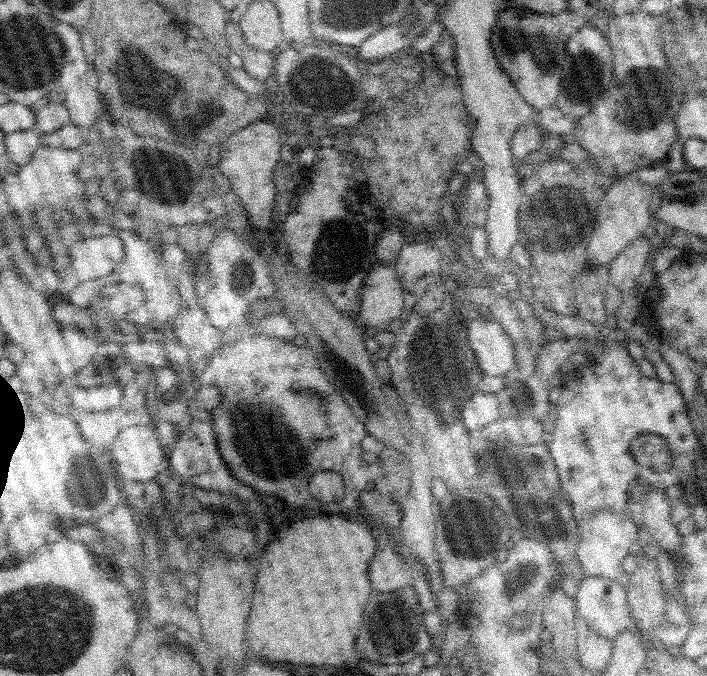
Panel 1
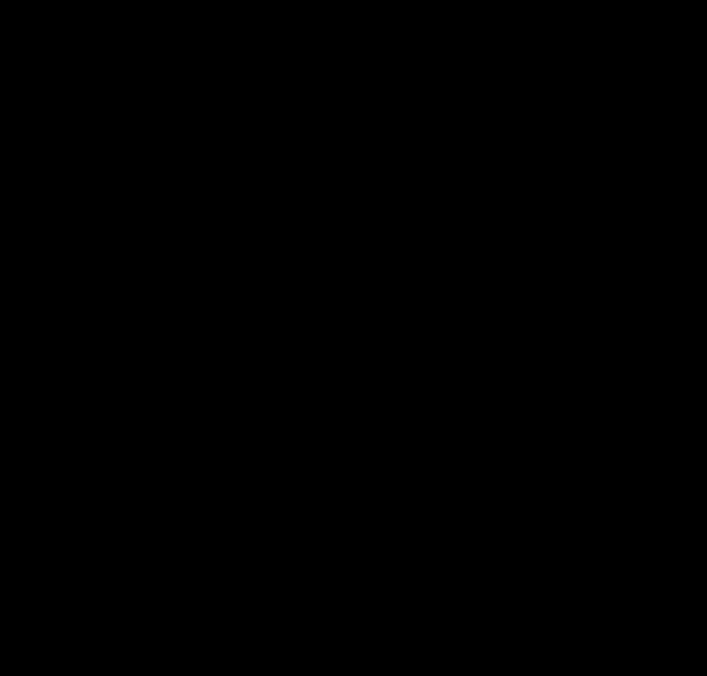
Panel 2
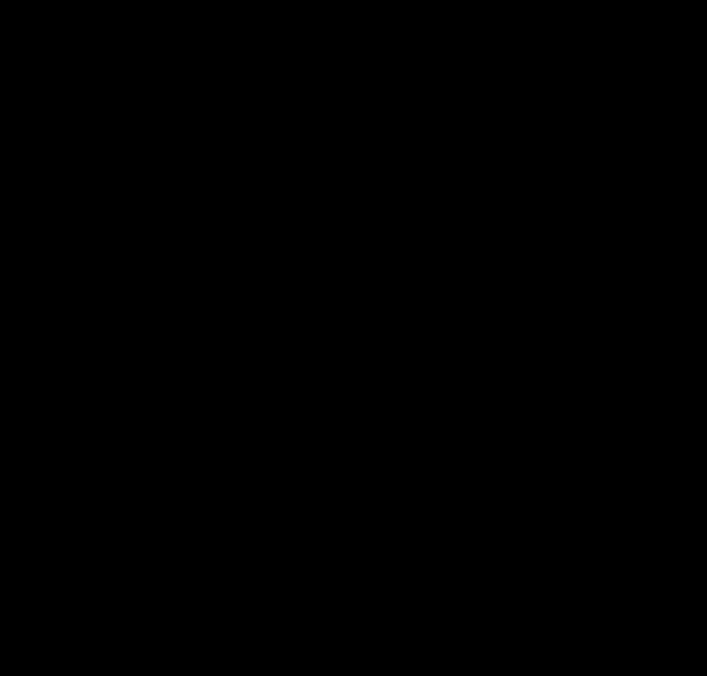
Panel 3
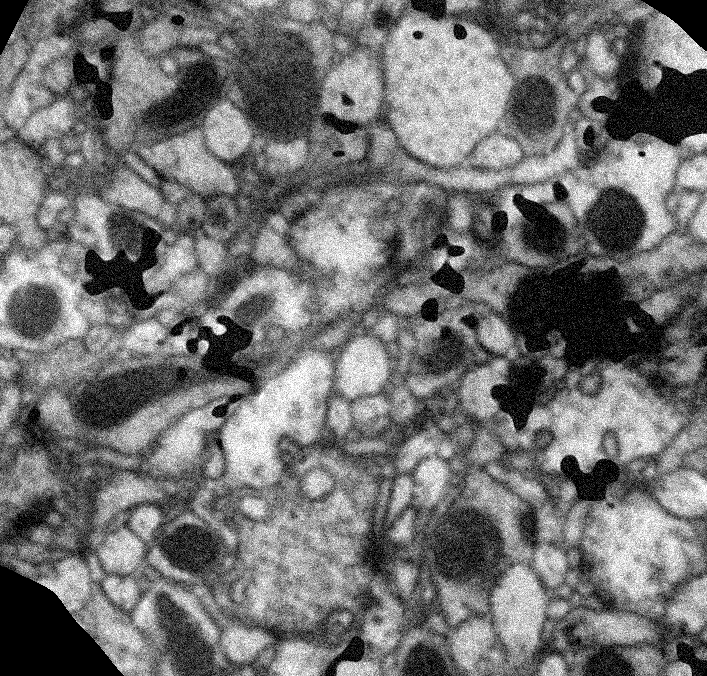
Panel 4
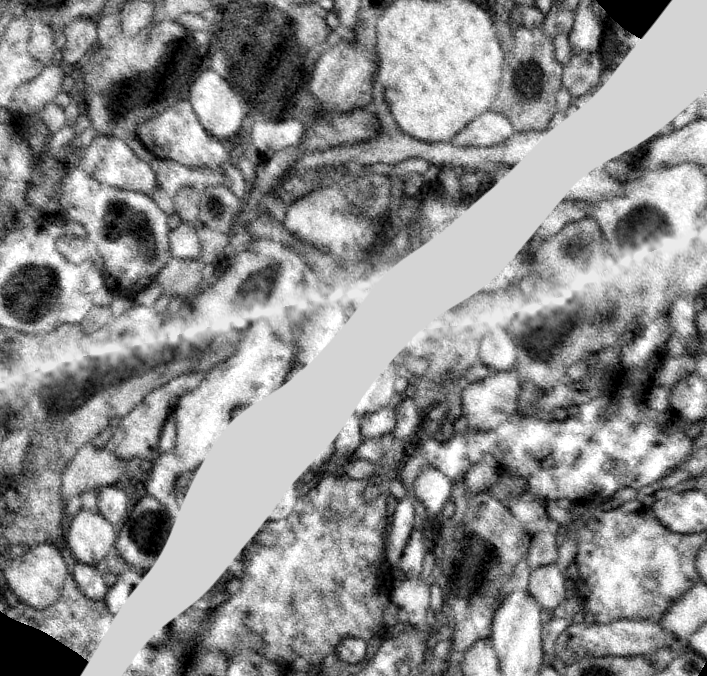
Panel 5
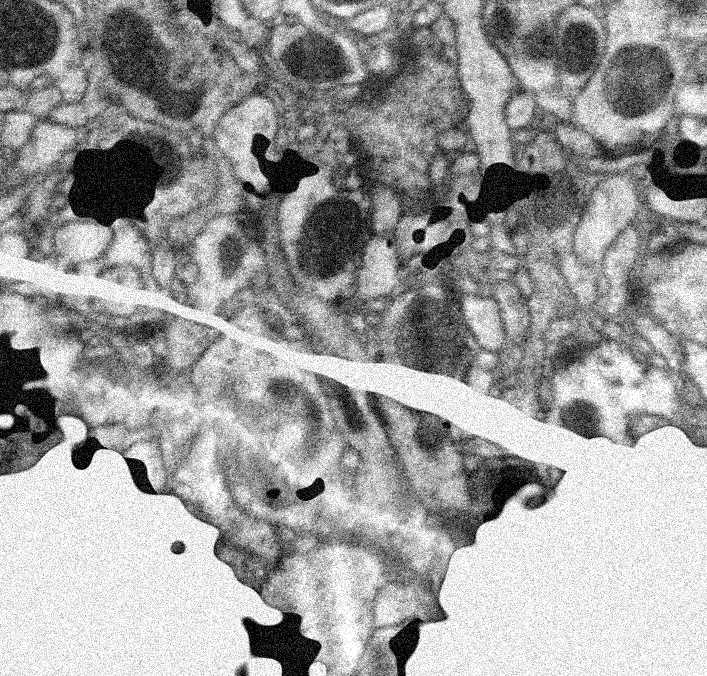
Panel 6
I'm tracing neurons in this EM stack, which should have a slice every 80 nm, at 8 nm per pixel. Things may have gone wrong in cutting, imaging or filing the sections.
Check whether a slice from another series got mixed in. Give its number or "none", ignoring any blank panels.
none

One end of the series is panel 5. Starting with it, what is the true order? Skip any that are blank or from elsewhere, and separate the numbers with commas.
5, 4, 1, 6

